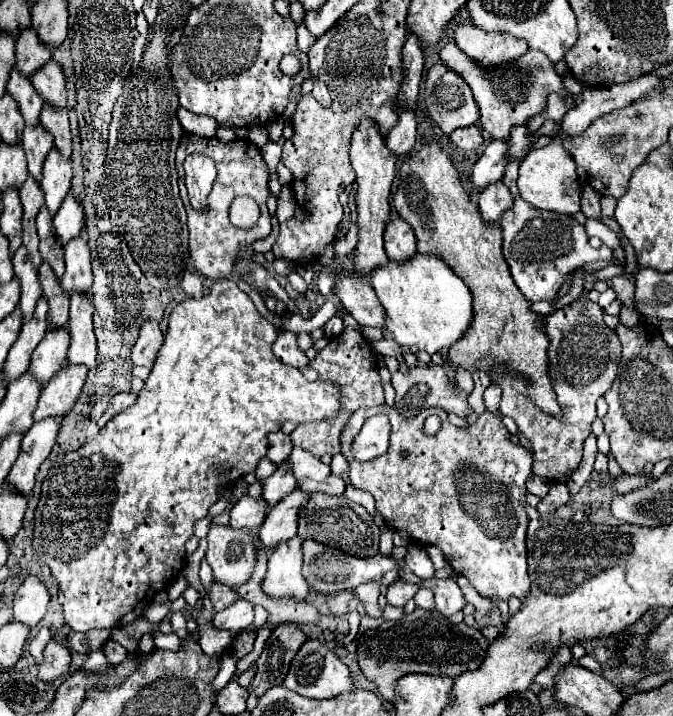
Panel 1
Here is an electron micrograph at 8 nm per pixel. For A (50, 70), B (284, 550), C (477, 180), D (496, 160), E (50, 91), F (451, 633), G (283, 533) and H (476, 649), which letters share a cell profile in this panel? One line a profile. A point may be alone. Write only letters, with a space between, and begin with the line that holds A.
A E
B
C D
F H
G

